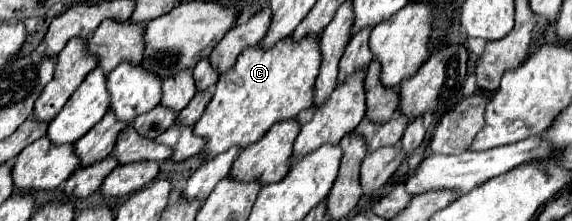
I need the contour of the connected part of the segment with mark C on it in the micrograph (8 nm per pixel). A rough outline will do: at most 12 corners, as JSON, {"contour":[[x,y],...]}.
{"contour":[[317,38],[243,50],[193,128],[203,160],[311,108]]}

